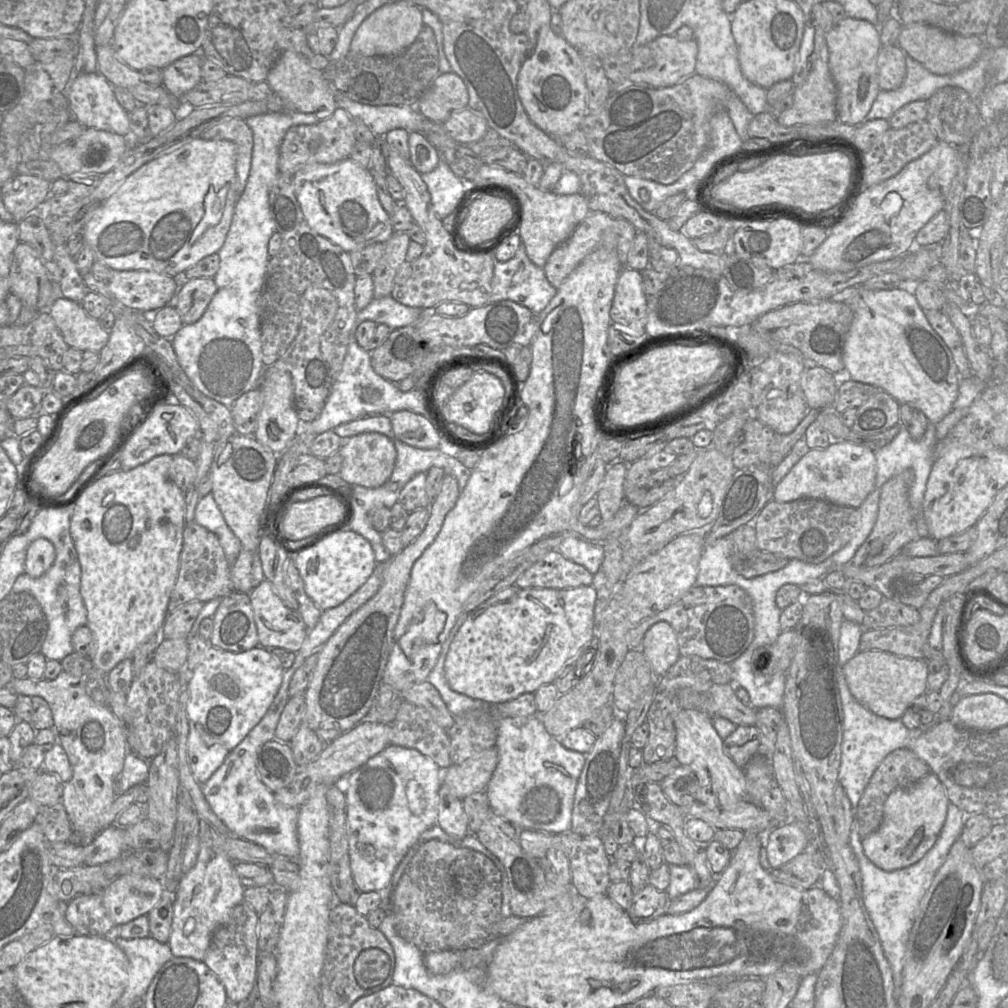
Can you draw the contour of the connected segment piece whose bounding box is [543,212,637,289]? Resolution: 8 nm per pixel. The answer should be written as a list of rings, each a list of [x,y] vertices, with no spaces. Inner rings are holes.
[[[590,212],[576,226],[571,235],[558,245],[549,256],[543,267],[548,281],[553,287],[558,289],[581,261],[600,247],[616,248],[622,267],[626,267],[627,255],[636,234],[636,228],[625,219],[614,218],[604,212]]]

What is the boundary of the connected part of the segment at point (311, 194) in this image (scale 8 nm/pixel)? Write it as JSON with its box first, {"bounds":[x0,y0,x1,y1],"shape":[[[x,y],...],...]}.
{"bounds":[292,158,394,251],"shape":[[[346,158],[333,164],[310,164],[297,171],[292,179],[308,225],[345,251],[357,251],[373,243],[384,243],[394,234],[390,215],[378,199],[370,167],[362,167]]]}

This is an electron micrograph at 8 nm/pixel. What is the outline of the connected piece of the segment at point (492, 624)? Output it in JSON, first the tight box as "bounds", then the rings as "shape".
{"bounds":[444,584,596,704],"shape":[[[514,584],[501,590],[471,612],[454,637],[444,664],[450,687],[487,704],[498,704],[553,683],[564,665],[593,639],[596,599],[592,585],[551,589],[521,588]]]}

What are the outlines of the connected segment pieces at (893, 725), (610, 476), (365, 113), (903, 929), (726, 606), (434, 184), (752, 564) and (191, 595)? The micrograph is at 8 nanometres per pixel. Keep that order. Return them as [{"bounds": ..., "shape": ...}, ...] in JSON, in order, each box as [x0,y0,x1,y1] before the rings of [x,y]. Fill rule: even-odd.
[{"bounds":[837,673,938,810],"shape":[[[841,673],[838,675],[837,684],[843,708],[843,737],[838,782],[844,788],[851,807],[855,810],[866,785],[881,761],[898,748],[909,748],[911,741],[933,727],[938,721],[935,719],[927,725],[921,724],[919,728],[910,730],[901,719],[887,719],[879,716],[856,701]]]},{"bounds":[596,460,628,520],"shape":[[[617,460],[608,466],[605,477],[596,494],[600,516],[610,520],[626,502],[624,482],[628,464]]]},{"bounds":[336,98,428,136],"shape":[[[338,98],[336,102],[353,119],[362,120],[376,136],[385,136],[397,128],[408,132],[423,132],[424,119],[428,119],[415,106],[410,105],[369,105],[348,98]]]},{"bounds":[849,802,965,999],"shape":[[[949,802],[944,825],[933,847],[918,862],[894,871],[882,870],[869,860],[863,850],[863,838],[859,835],[855,817],[852,822],[849,845],[857,859],[862,877],[862,899],[892,969],[895,999],[901,987],[901,972],[909,933],[921,899],[930,887],[938,869],[945,862],[952,845],[959,838],[965,818],[965,813],[954,803]]]},{"bounds":[627,585,755,664],"shape":[[[694,585],[676,603],[633,625],[627,642],[630,649],[641,649],[648,629],[658,622],[669,623],[677,636],[680,656],[699,656],[731,664],[748,648],[755,636],[755,617],[751,597],[739,586]]]},{"bounds":[421,159,470,220],"shape":[[[443,159],[432,171],[421,174],[421,178],[427,186],[435,213],[440,220],[454,211],[458,199],[470,185],[469,180],[456,176]]]},{"bounds":[731,547,789,578],"shape":[[[736,547],[732,551],[731,565],[745,578],[754,578],[784,568],[789,559],[766,551],[756,550],[742,553]]]},{"bounds":[168,521,234,613],"shape":[[[192,521],[183,531],[183,545],[178,578],[168,604],[168,613],[191,601],[207,602],[225,597],[234,590],[231,579],[231,563],[215,533]]]}]

